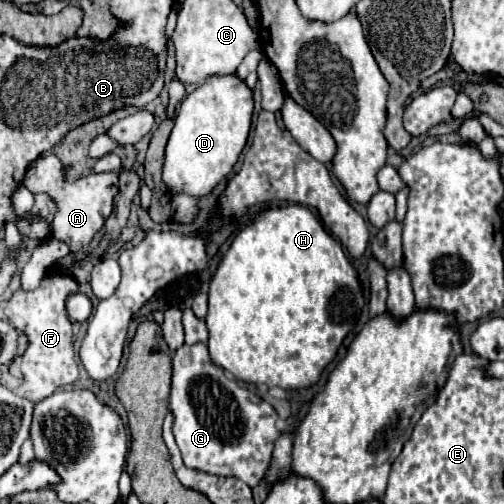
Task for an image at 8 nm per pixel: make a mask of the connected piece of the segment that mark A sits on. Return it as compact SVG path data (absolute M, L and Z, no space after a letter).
M43 155L29 165L23 185L27 185L27 189L31 189L33 193L51 195L51 199L57 205L57 215L55 215L51 233L59 241L65 241L71 253L79 253L83 245L91 243L91 239L105 225L105 219L111 215L113 197L119 191L119 175L117 173L91 173L73 183L67 183L62 167L61 161L55 155Z

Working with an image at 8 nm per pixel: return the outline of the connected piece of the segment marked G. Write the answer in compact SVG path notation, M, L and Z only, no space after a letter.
M195 343L195 345L183 345L173 353L173 383L171 383L171 411L175 415L173 423L173 435L175 443L181 451L183 463L189 469L197 469L211 475L223 475L223 477L235 477L247 483L249 487L255 487L261 483L267 465L271 461L273 443L279 437L277 431L277 411L263 401L261 397L255 397L245 387L241 389L237 381L227 379L225 371L209 359L207 345Z

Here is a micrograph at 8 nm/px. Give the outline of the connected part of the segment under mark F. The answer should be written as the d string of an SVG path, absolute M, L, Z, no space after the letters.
M49 267L37 289L25 291L23 287L19 287L7 301L5 317L13 323L13 327L17 327L17 331L23 331L29 339L29 345L21 359L23 385L17 389L17 395L29 401L39 401L43 397L53 395L59 387L73 385L77 381L79 365L75 361L75 351L73 351L73 329L65 311L67 295L77 291L79 283L71 275Z

